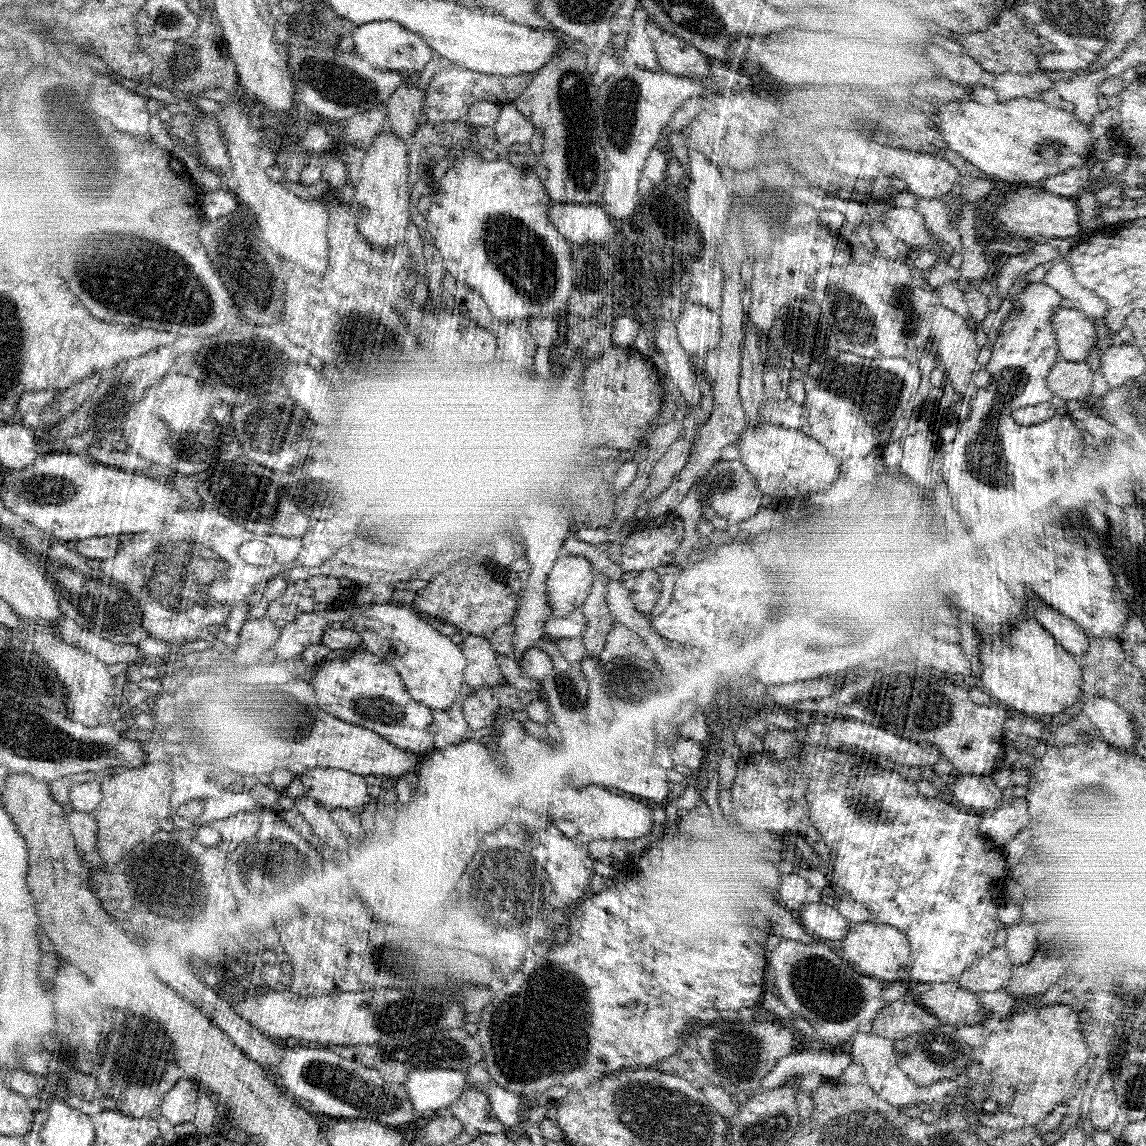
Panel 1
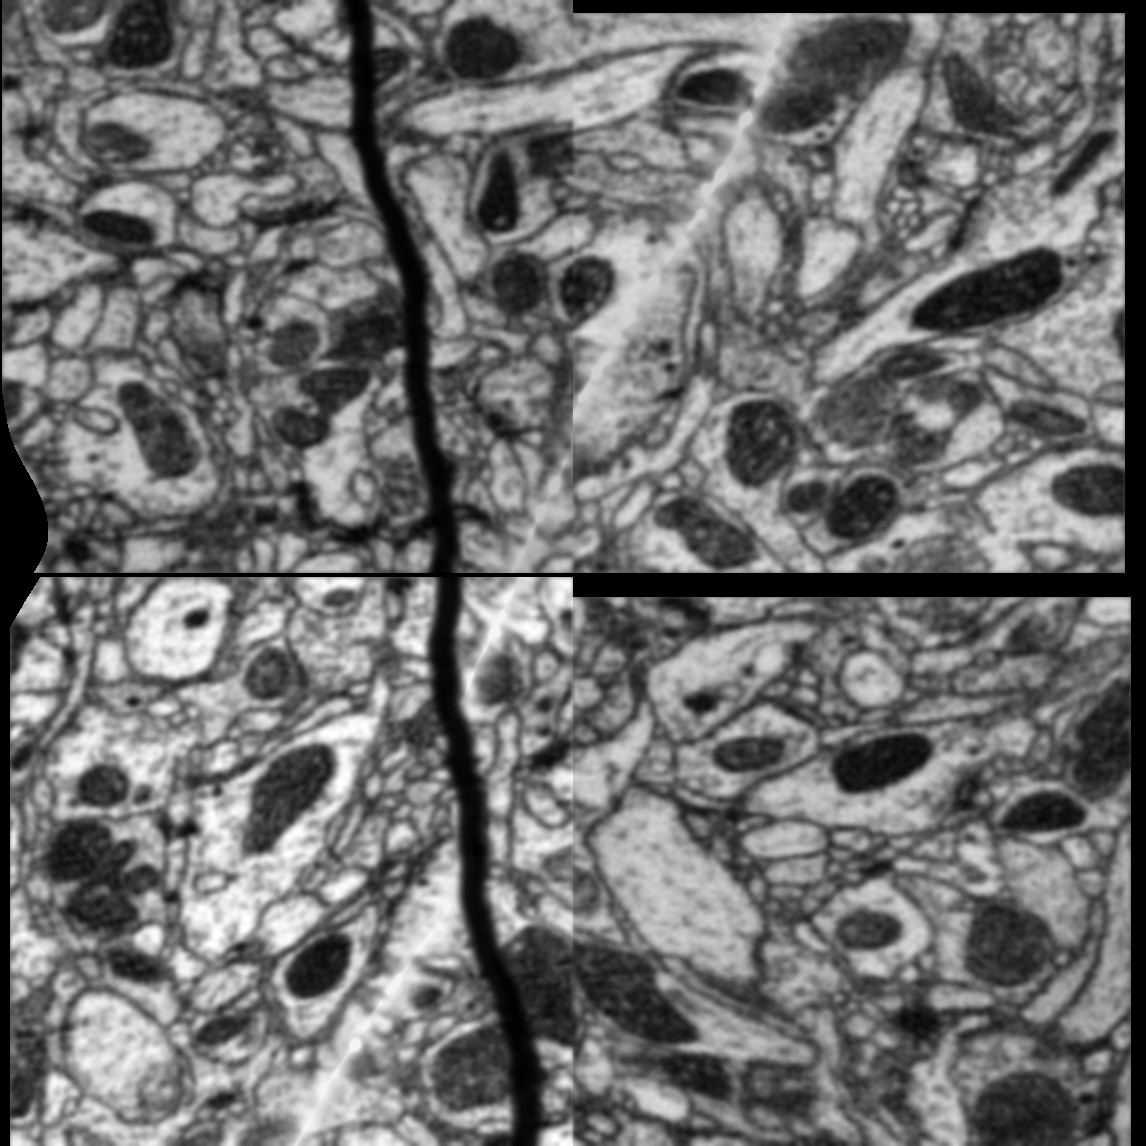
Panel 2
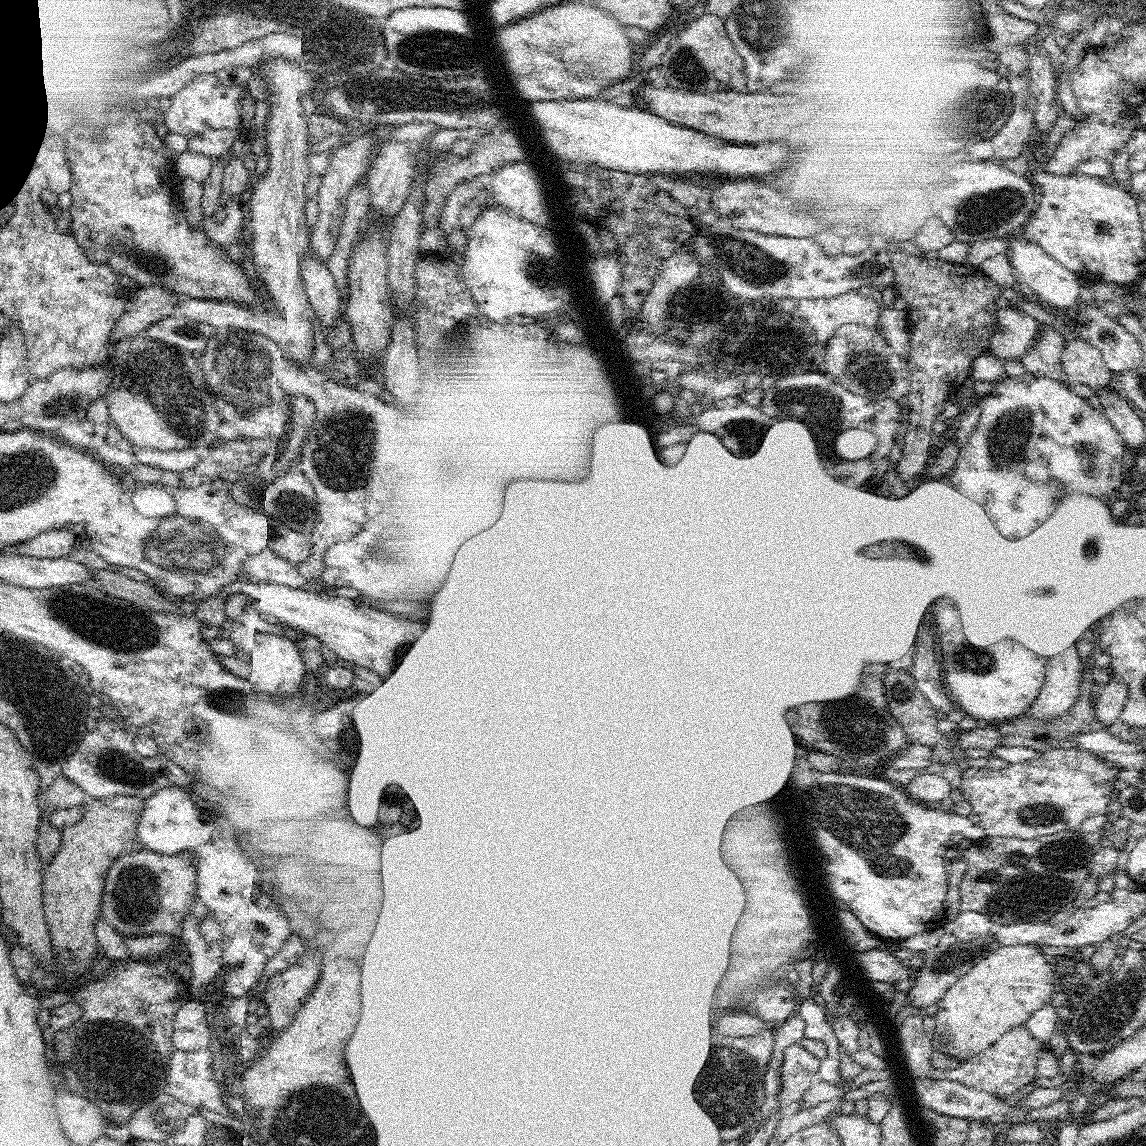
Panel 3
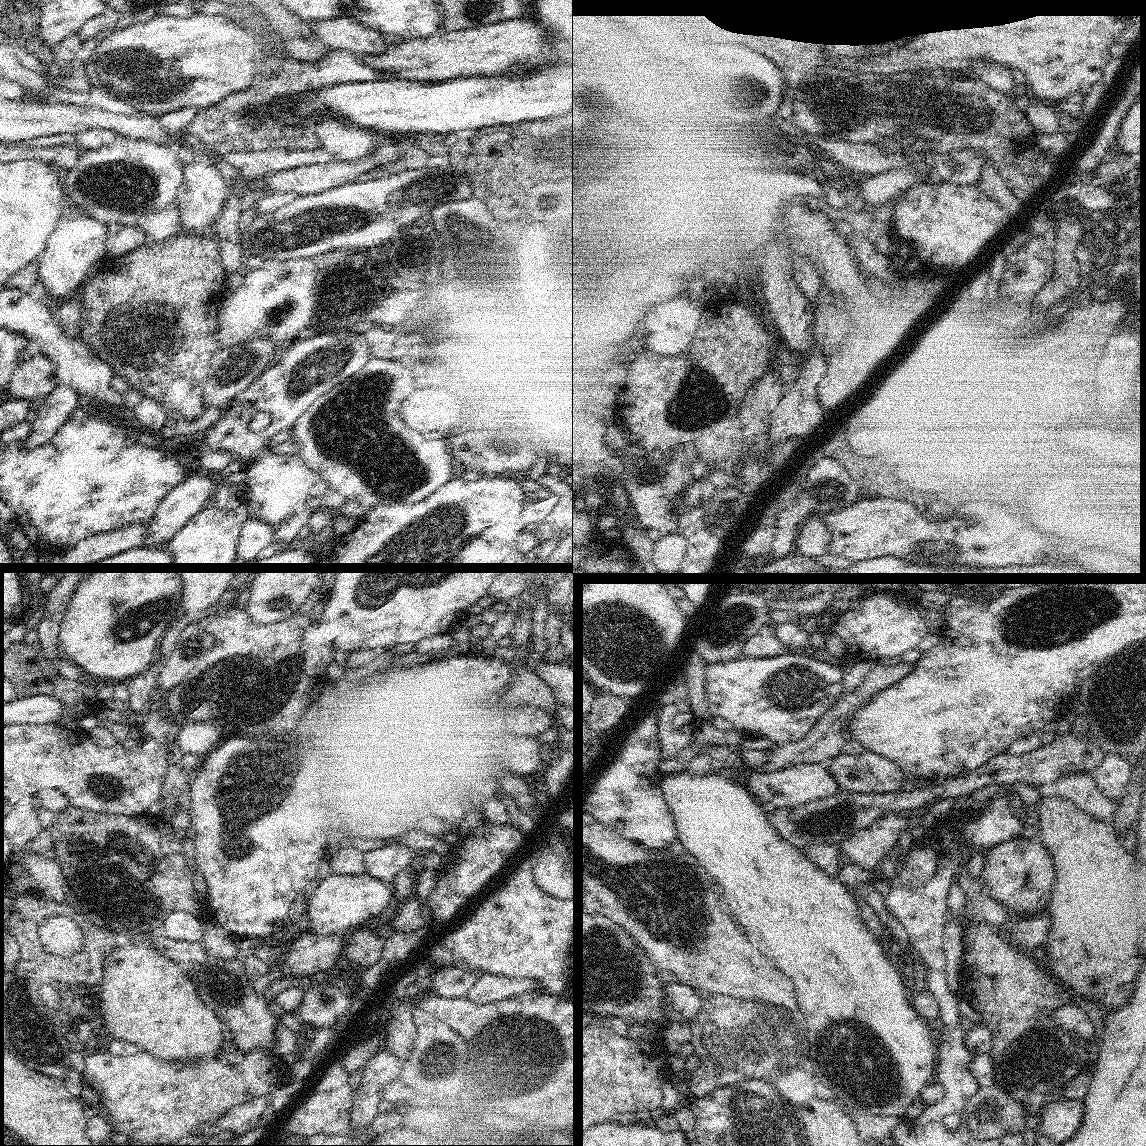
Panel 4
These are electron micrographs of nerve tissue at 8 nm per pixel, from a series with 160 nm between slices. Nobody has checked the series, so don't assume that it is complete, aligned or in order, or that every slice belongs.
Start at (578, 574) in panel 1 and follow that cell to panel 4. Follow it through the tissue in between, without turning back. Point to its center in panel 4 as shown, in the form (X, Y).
(625, 631)

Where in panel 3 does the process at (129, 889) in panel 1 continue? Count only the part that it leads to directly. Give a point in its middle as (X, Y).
(141, 895)

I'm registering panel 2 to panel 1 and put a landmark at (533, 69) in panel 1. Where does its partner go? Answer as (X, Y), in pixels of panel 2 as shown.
(566, 113)

